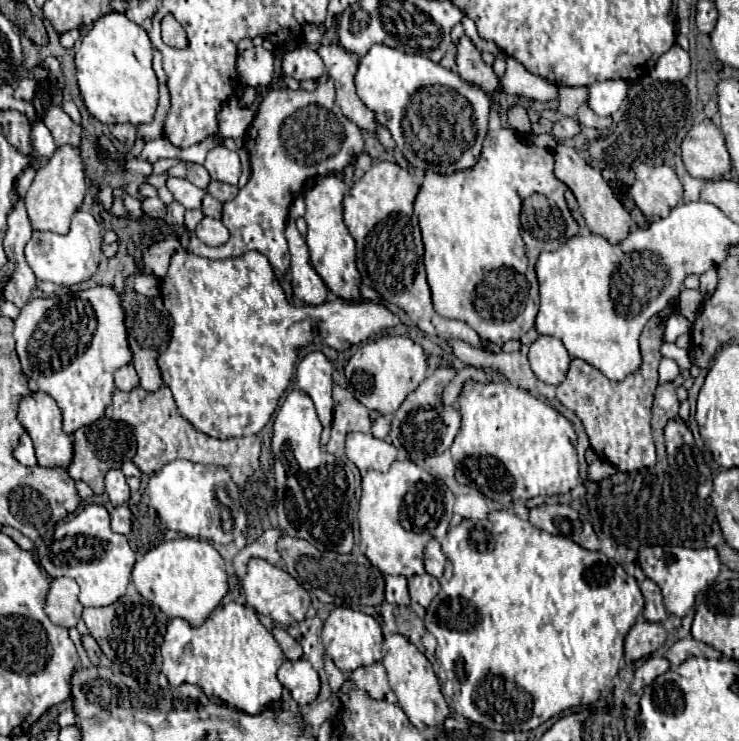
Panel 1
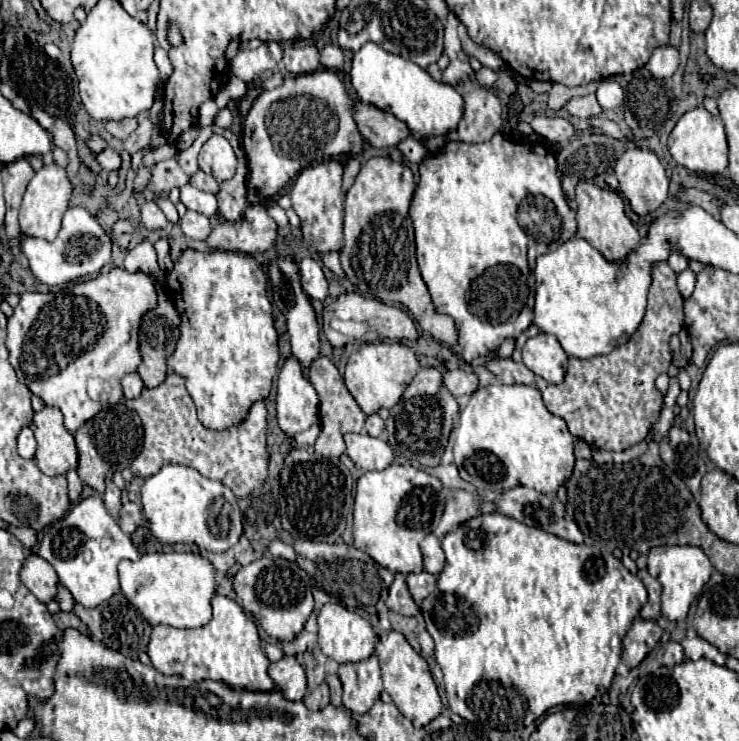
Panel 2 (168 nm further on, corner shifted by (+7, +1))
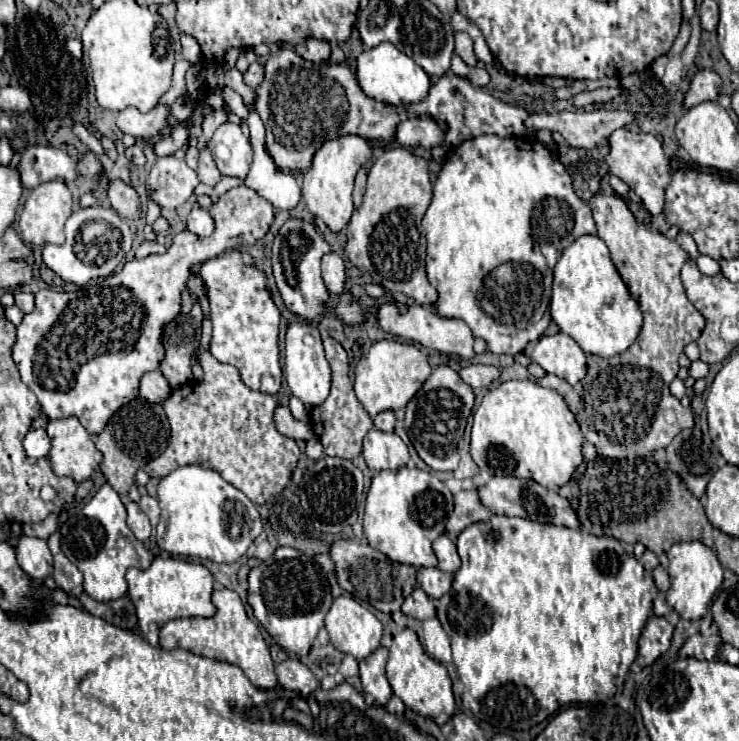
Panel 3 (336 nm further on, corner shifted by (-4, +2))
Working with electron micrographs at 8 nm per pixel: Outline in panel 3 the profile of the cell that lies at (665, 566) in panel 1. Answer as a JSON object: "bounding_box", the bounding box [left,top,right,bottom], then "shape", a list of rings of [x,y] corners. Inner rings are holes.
{"bounding_box":[667,542,723,620],"shape":[[[683,542],[683,544],[673,544],[671,550],[667,552],[669,556],[669,578],[671,578],[671,588],[667,592],[667,602],[669,606],[683,618],[683,620],[701,620],[703,614],[707,612],[709,602],[713,600],[715,592],[719,590],[723,582],[723,568],[715,556],[715,552],[705,546],[703,542]]]}

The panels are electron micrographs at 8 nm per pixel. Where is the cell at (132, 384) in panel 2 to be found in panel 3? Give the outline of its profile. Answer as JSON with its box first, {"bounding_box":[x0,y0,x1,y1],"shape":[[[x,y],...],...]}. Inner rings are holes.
{"bounding_box":[139,370,171,402],"shape":[[[159,370],[143,374],[139,380],[139,396],[145,398],[147,402],[163,402],[171,394],[171,388],[165,380],[165,376]]]}

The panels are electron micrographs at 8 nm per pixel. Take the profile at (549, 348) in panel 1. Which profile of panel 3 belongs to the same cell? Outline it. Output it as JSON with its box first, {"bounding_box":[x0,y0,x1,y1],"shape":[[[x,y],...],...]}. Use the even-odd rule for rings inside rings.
{"bounding_box":[531,332,587,386],"shape":[[[557,332],[553,336],[543,336],[537,342],[531,360],[537,362],[545,372],[559,376],[573,386],[579,380],[583,380],[587,372],[585,352],[569,334],[563,332]]]}

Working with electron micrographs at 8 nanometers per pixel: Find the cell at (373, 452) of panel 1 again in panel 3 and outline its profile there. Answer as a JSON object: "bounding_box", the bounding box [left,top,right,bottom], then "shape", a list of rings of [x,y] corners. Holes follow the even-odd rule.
{"bounding_box":[363,428,409,470],"shape":[[[373,428],[363,438],[363,458],[371,470],[397,470],[409,462],[409,450],[395,432]]]}

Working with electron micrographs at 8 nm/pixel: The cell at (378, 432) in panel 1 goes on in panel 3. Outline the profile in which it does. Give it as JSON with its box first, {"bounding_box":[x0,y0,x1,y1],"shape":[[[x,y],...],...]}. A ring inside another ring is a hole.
{"bounding_box":[373,410,395,432],"shape":[[[387,410],[387,412],[377,414],[377,416],[373,418],[373,426],[375,426],[377,430],[381,430],[381,432],[393,432],[393,428],[395,428],[395,416],[393,416],[393,412]]]}

